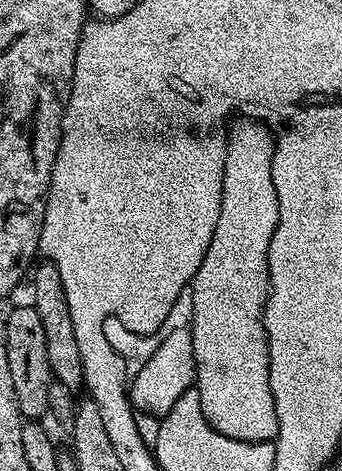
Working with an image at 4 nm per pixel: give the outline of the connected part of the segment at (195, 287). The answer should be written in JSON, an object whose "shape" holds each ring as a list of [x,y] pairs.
{"shape":[[[236,117],[231,120],[224,141],[222,201],[218,221],[208,241],[206,257],[190,284],[192,313],[190,326],[196,358],[196,381],[202,411],[212,427],[226,437],[244,442],[266,442],[276,438],[278,413],[270,389],[268,334],[264,328],[264,306],[270,290],[270,252],[280,220],[278,193],[272,180],[274,136],[271,127],[259,119]]]}

